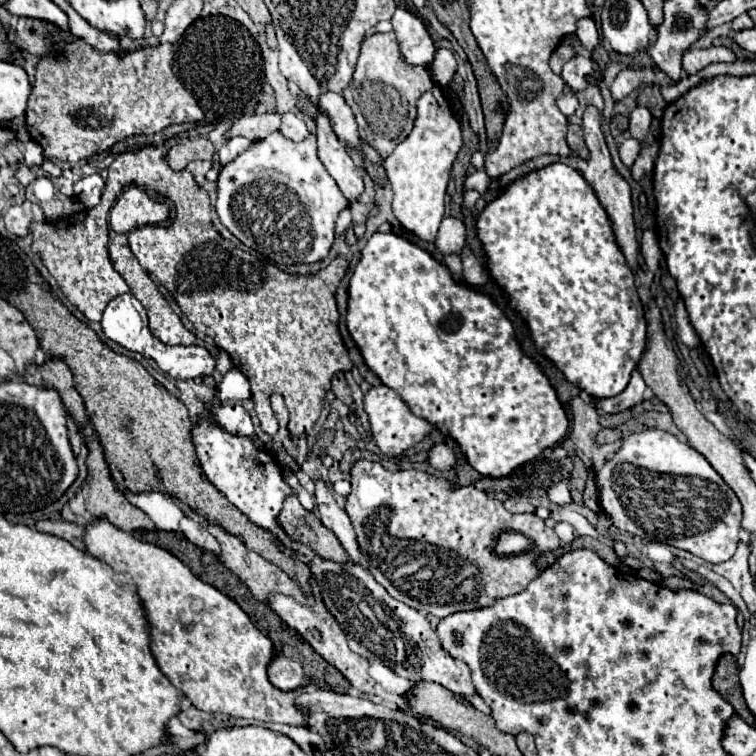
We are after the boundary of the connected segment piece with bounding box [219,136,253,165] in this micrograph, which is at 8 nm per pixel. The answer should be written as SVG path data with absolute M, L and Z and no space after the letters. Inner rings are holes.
M237 136L228 140L219 149L219 160L221 165L225 165L234 160L239 154L247 150L252 143L253 141L249 141L242 136Z

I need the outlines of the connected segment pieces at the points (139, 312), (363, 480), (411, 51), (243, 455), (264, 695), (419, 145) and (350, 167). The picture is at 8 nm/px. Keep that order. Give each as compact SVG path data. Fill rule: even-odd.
M133 294L113 298L103 312L101 326L109 340L131 352L143 354L147 344L153 340L147 324L147 312Z
M359 460L353 470L351 470L351 494L347 496L347 514L355 526L355 534L357 534L357 540L359 540L359 548L361 548L361 554L365 556L365 562L369 564L369 572L375 576L375 580L399 602L415 608L415 610L423 610L427 614L433 614L437 618L445 618L449 614L455 614L455 612L465 612L465 610L479 610L479 608L485 608L485 606L493 606L493 602L497 598L507 598L507 596L513 596L513 594L519 594L521 590L525 590L529 586L529 582L533 578L539 578L543 568L537 566L537 560L545 554L545 552L555 552L559 550L559 538L555 534L553 528L549 528L539 516L535 514L509 514L505 510L505 506L495 500L495 498L489 498L485 492L479 492L475 490L473 486L465 486L461 490L451 490L451 482L449 480L443 480L443 478L433 478L425 472L419 472L419 470L399 470L399 472L389 472L385 470L381 464L375 464L375 462L367 462L367 460ZM507 530L513 530L513 532L521 532L525 534L529 540L533 540L533 546L529 548L529 552L521 552L521 554L511 554L511 556L505 556L505 554L497 554L493 552L493 544L497 542L497 536L501 532L507 532Z
M397 6L395 14L391 18L391 24L393 24L393 32L397 34L403 58L409 64L431 66L435 48L433 48L433 42L429 38L427 28L423 26L423 22L413 12Z
M201 420L199 424L193 426L193 444L207 480L219 492L223 492L225 498L231 504L235 504L251 522L273 532L275 536L279 536L283 544L295 550L299 542L291 540L277 524L277 514L283 506L283 500L293 494L293 490L283 480L283 470L279 468L277 460L269 452L257 448L249 438L233 436L221 430L219 426L211 424L209 420Z
M97 520L85 526L83 536L85 548L91 556L111 564L115 570L125 570L131 574L141 604L147 614L149 634L151 634L151 654L159 666L159 670L169 678L169 682L181 690L195 708L205 712L221 712L235 718L251 718L263 722L281 722L303 726L305 714L293 704L293 698L299 696L305 688L297 688L293 692L281 692L267 680L267 664L273 656L273 644L267 636L263 636L249 616L225 594L217 588L201 582L179 558L171 552L135 540L131 534L117 530L111 522Z
M439 86L425 92L417 102L417 120L413 132L397 144L395 152L383 160L383 168L393 188L393 214L415 236L435 242L439 224L445 216L445 192L451 164L461 148L461 128L449 110Z
M321 114L317 118L317 146L319 146L319 158L321 158L323 166L337 182L343 196L349 202L357 202L365 190L365 182L363 182L363 174L361 174L363 170L357 168L355 162L349 158L347 150L335 136L325 114Z

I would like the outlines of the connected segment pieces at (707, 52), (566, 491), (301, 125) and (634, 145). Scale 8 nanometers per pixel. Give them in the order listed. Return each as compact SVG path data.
M705 48L705 50L687 50L685 56L683 56L683 70L687 74L697 74L699 70L703 70L705 66L709 64L715 64L715 62L735 62L737 56L729 50L729 48Z
M561 478L555 486L551 486L549 492L547 492L547 496L549 496L549 502L553 502L557 506L571 504L573 500L571 500L571 484L569 484L569 478Z
M292 113L283 115L279 131L286 138L296 142L304 140L309 135L305 122Z
M625 140L619 148L619 156L621 156L621 162L627 167L631 167L631 164L635 162L635 158L639 156L639 150L641 150L641 144L637 140Z

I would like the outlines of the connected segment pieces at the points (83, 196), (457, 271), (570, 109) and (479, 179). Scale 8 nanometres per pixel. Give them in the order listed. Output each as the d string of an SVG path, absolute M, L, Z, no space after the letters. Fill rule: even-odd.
M91 174L91 176L85 176L79 182L75 182L75 194L73 196L85 208L93 208L101 200L103 190L105 190L105 180L99 174Z
M447 254L445 258L443 258L443 262L445 262L445 266L449 268L449 272L453 274L453 278L457 280L457 282L461 282L463 278L461 278L461 256L459 254Z
M569 90L569 92L565 92L565 94L559 96L557 106L559 106L559 110L561 110L565 116L571 116L571 114L575 114L575 110L579 108L579 100L577 100L575 92Z
M479 170L479 172L471 174L471 176L467 176L465 184L471 184L471 188L479 190L481 194L485 194L485 192L489 190L489 184L491 184L491 180L489 180L489 176L487 176L483 170Z

